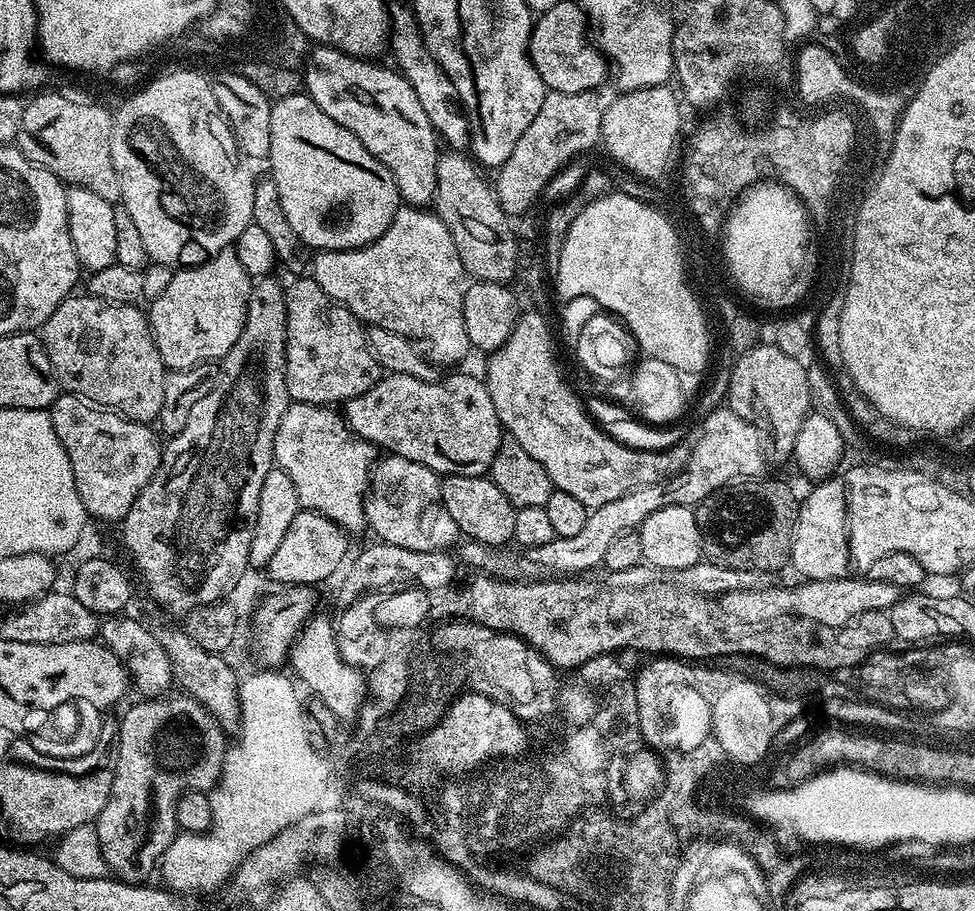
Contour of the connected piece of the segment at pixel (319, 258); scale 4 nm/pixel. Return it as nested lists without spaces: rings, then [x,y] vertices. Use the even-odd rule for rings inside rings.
[[[401,206],[388,229],[374,243],[363,248],[345,248],[342,252],[320,250],[315,256],[316,261],[310,264],[311,279],[322,286],[329,298],[349,308],[365,325],[377,324],[426,346],[426,355],[436,366],[456,364],[470,352],[463,318],[466,273],[458,258],[454,238],[450,238],[450,230],[446,230],[435,211],[420,206]]]

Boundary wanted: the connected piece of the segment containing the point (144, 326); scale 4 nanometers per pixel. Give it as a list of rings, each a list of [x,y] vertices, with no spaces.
[[[73,294],[67,296],[58,307],[54,310],[54,314],[50,314],[50,318],[46,318],[46,322],[39,329],[38,335],[40,341],[44,344],[46,354],[50,358],[50,366],[52,373],[56,376],[57,385],[65,393],[79,396],[81,400],[87,400],[97,406],[103,406],[109,410],[115,410],[122,416],[128,417],[130,420],[138,420],[141,422],[152,422],[157,419],[162,410],[162,406],[166,402],[164,396],[164,375],[166,369],[164,367],[164,360],[160,357],[160,352],[156,349],[156,339],[152,337],[152,326],[148,323],[148,318],[145,309],[136,304],[115,304],[113,300],[103,300],[91,294]]]

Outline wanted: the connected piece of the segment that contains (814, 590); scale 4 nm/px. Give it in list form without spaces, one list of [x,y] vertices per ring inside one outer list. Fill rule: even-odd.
[[[849,578],[847,580],[804,580],[796,582],[793,588],[744,588],[732,597],[724,594],[719,597],[718,604],[730,606],[740,616],[753,622],[779,616],[797,616],[812,620],[815,624],[824,625],[830,629],[840,628],[858,614],[867,612],[883,612],[892,607],[900,599],[902,592],[895,584],[878,582],[867,578]]]

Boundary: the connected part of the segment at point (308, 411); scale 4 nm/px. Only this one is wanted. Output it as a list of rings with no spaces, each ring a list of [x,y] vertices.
[[[289,403],[274,438],[275,467],[290,474],[301,509],[330,519],[345,533],[365,531],[364,505],[377,449],[348,427],[343,415],[328,406]]]

